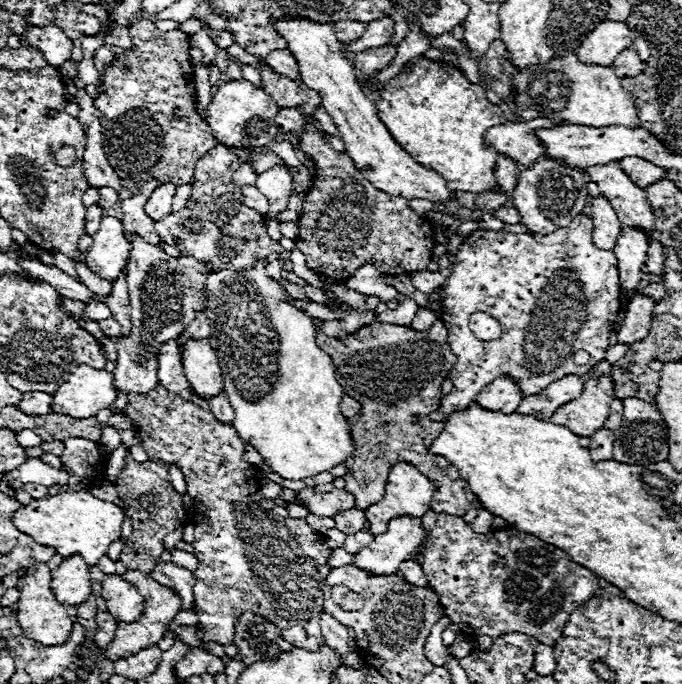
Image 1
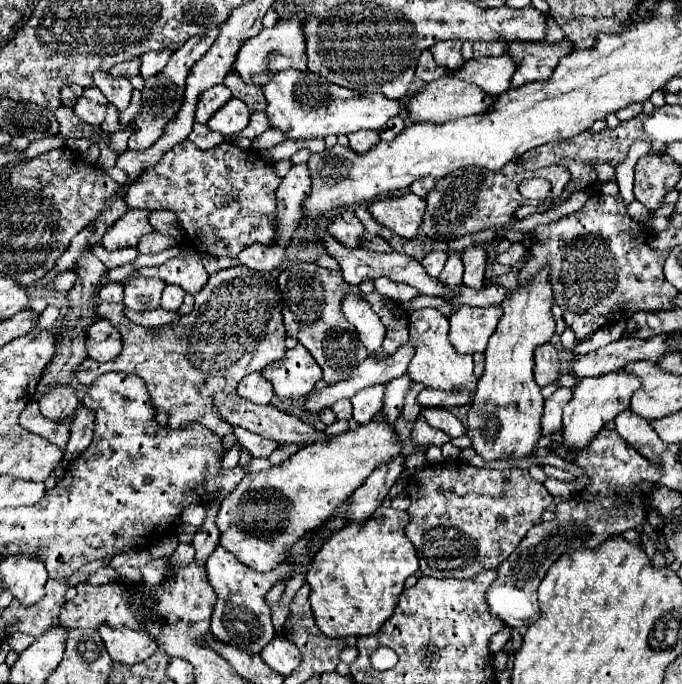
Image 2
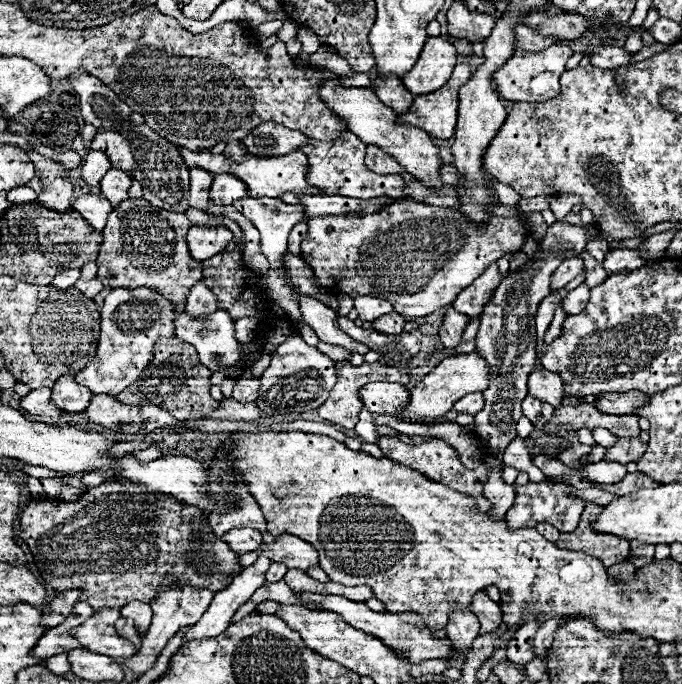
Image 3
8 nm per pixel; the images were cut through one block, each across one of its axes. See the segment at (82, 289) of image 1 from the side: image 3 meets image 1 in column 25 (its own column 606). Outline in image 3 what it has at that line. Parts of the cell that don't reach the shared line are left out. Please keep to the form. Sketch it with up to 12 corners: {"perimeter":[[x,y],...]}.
{"perimeter":[[610,250],[604,258],[608,274],[644,266],[640,250]]}

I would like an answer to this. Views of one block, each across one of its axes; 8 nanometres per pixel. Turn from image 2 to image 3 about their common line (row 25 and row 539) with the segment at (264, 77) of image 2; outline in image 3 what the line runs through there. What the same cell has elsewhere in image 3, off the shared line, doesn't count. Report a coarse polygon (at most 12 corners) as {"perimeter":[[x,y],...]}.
{"perimeter":[[280,534],[260,550],[272,562],[306,572],[318,566],[316,548]]}

